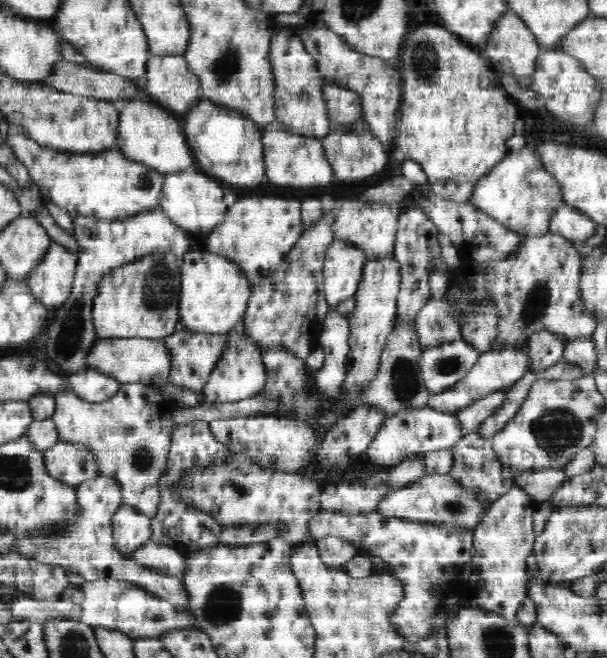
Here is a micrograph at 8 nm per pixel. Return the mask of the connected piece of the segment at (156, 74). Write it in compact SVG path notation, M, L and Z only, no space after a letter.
M150 55L146 65L147 98L168 111L176 114L185 114L198 101L202 100L201 83L198 77L191 72L183 55Z

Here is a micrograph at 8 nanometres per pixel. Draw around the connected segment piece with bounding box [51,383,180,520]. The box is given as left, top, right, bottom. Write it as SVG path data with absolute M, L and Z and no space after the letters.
M124 383L114 396L110 397L108 400L100 402L100 404L96 404L93 401L86 401L81 396L74 394L69 389L58 391L55 396L55 403L56 410L54 414L52 414L51 420L54 421L55 425L57 426L59 440L78 443L80 445L84 445L84 447L88 447L88 449L90 449L90 451L96 455L96 461L98 461L98 476L110 477L114 479L116 483L118 483L118 486L120 486L120 493L122 493L122 504L134 507L138 511L142 512L142 514L148 516L150 520L154 518L154 516L156 516L156 512L158 512L158 506L161 502L160 480L162 474L165 472L166 463L168 463L170 439L172 432L174 432L176 428L173 412L174 410L178 410L177 408L180 406L178 399L168 400L164 396L161 396L161 393L157 392L157 389L142 383Z

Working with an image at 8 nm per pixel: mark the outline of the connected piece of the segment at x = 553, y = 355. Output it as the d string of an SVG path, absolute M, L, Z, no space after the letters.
M540 331L538 334L532 335L526 344L529 350L527 358L530 359L532 371L542 372L546 368L558 364L563 358L567 341L548 331Z

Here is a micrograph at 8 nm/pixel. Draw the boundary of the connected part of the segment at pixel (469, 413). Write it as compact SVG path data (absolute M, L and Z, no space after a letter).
M496 391L457 411L456 417L458 417L460 428L463 429L462 436L476 433L488 416L500 410L504 400L506 400L506 392Z

